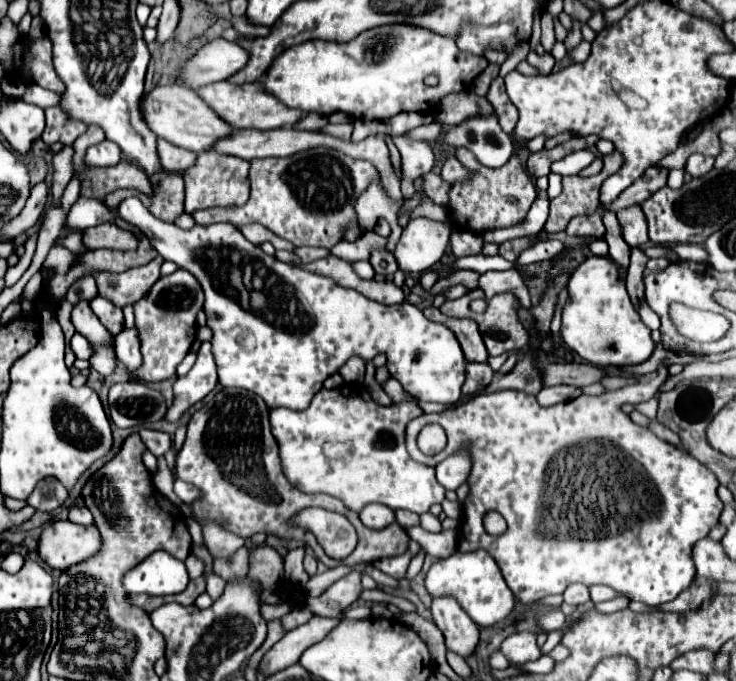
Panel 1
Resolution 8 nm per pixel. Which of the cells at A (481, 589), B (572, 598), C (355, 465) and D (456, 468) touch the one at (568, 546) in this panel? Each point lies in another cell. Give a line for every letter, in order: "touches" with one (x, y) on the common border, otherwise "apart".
A: touches (497, 567)
B: touches (574, 583)
C: touches (406, 445)
D: touches (456, 452)

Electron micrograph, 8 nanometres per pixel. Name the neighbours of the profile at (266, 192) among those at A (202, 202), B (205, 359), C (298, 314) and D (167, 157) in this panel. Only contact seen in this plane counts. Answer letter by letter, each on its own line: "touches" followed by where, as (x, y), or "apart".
A: touches (232, 205)
B: apart
C: touches (219, 222)
D: apart

